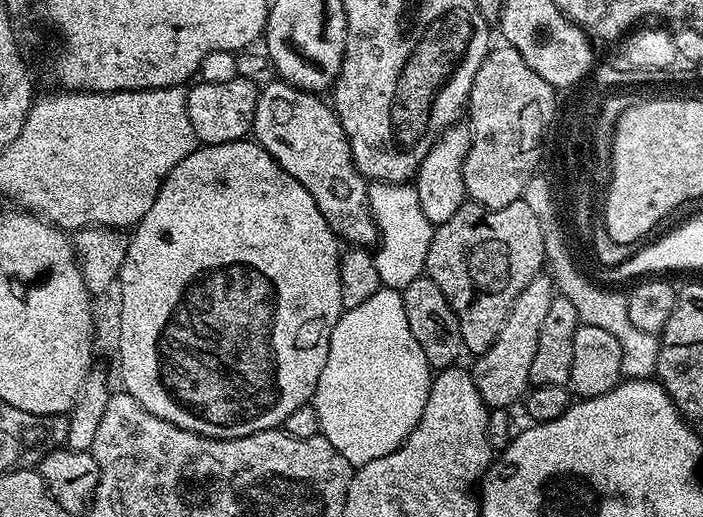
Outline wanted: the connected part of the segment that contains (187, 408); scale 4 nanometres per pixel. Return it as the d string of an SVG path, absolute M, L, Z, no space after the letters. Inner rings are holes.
M245 138L234 142L205 144L193 148L191 154L186 158L182 158L182 162L178 162L178 166L174 166L174 170L170 170L170 174L165 178L163 186L158 190L158 198L154 198L154 206L150 206L150 210L146 210L146 214L140 219L139 224L136 225L130 239L127 241L127 252L118 277L122 286L122 334L120 335L118 355L120 355L120 380L124 383L121 384L123 391L129 392L143 408L150 410L150 414L154 414L182 430L190 430L203 436L209 436L211 440L242 438L262 430L280 428L284 420L290 418L290 414L294 414L294 410L298 410L298 406L309 403L316 395L319 375L322 374L327 360L327 352L330 350L331 332L334 330L335 324L340 320L342 313L342 290L340 289L341 251L341 241L334 229L326 222L324 212L318 210L318 202L314 202L310 190L306 190L306 186L302 186L302 182L295 180L289 172L282 170L279 162L262 145Z

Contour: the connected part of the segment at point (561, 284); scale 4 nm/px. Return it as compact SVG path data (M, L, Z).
M544 178L529 179L523 197L526 206L538 218L541 227L542 240L546 251L546 260L553 283L559 295L570 298L575 310L579 314L581 323L599 326L609 330L618 344L622 346L622 366L627 379L649 379L655 375L657 356L660 353L659 337L655 333L638 330L630 322L628 297L625 293L618 293L596 286L588 280L575 266L570 248L566 242L566 230L561 224L560 212L552 212L552 198Z

